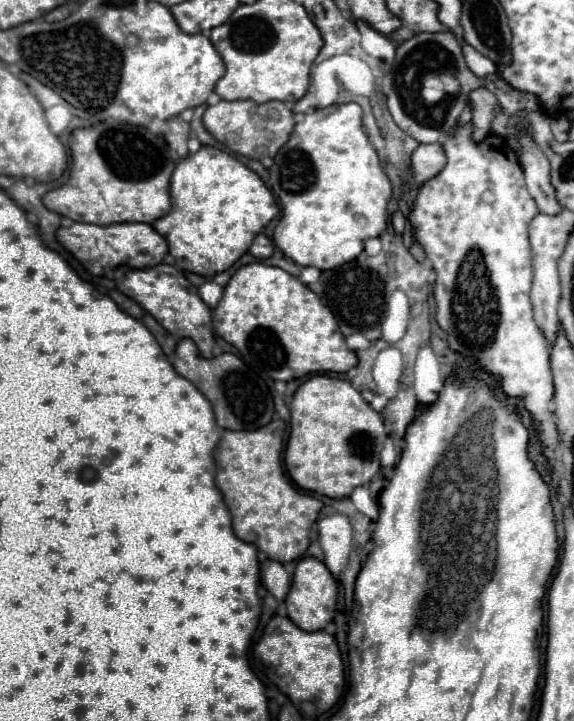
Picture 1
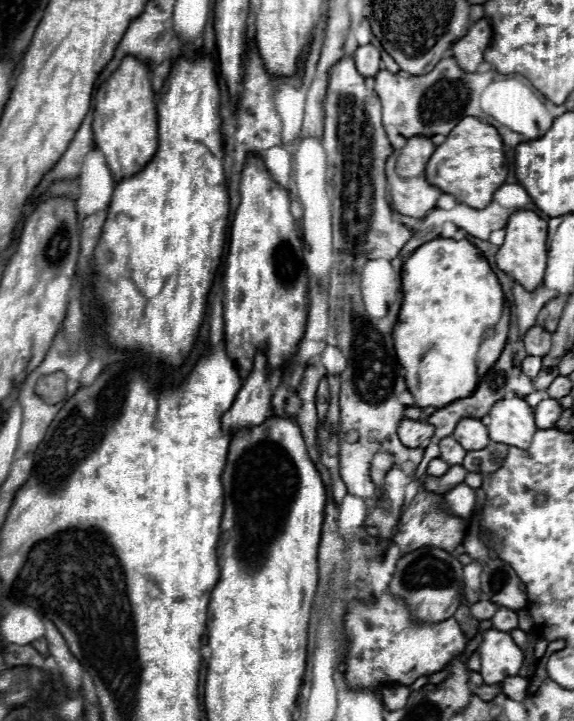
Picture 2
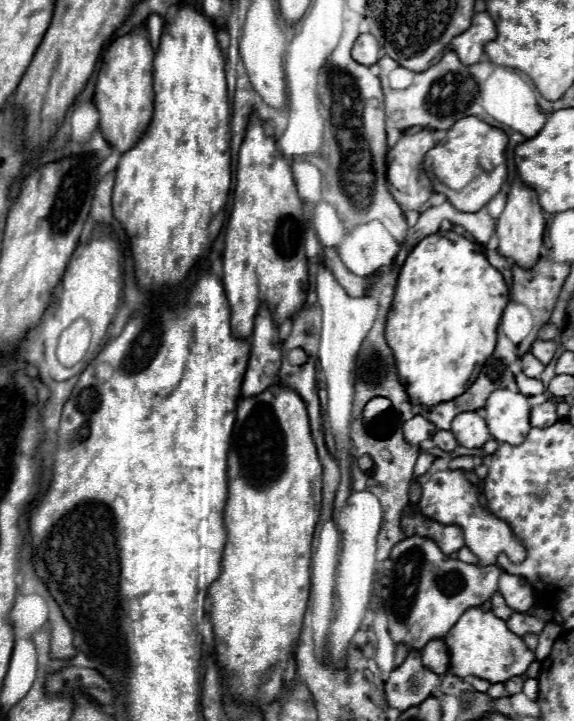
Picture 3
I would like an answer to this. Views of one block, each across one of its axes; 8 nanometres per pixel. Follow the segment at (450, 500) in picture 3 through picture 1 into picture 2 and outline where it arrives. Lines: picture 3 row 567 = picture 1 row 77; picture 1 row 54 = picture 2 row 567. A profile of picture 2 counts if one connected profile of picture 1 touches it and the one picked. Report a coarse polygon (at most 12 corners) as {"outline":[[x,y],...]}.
{"outline":[[480,562],[464,566],[466,598],[470,604],[480,598]]}

